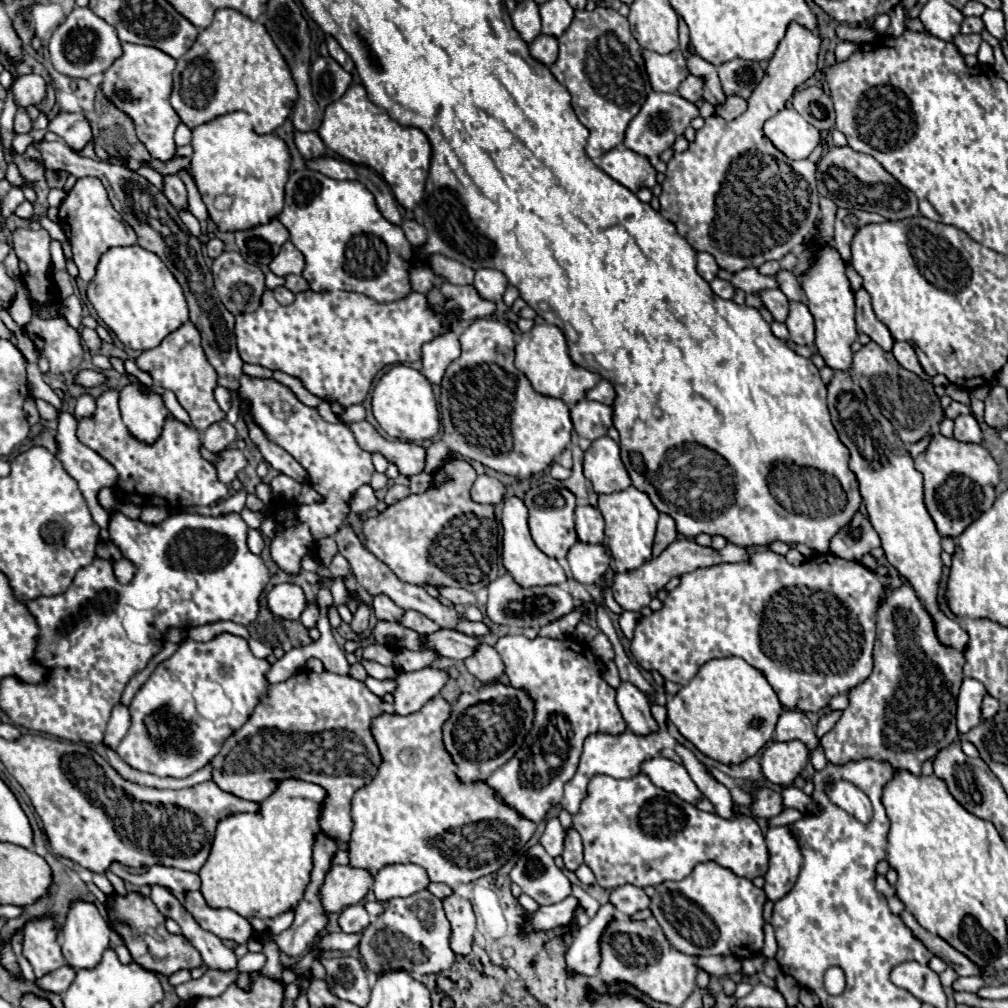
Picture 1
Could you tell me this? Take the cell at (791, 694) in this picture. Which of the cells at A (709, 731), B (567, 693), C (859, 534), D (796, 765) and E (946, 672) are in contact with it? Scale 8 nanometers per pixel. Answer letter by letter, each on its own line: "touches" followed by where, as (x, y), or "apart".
A: touches (749, 665)
B: apart
C: touches (843, 557)
D: apart
E: touches (875, 637)

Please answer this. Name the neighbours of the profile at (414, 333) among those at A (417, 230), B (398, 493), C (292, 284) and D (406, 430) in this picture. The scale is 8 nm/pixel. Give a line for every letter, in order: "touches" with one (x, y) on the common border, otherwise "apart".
A: apart
B: apart
C: touches (301, 291)
D: touches (399, 363)

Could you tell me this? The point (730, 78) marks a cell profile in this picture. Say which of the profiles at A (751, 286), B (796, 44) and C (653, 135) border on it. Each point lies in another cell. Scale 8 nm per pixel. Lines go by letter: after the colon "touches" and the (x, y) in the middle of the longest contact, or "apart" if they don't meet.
A: apart
B: touches (758, 83)
C: apart

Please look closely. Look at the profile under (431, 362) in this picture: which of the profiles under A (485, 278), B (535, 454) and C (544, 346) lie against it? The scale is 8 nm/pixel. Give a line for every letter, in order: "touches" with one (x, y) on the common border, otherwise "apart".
A: apart
B: touches (454, 359)
C: apart

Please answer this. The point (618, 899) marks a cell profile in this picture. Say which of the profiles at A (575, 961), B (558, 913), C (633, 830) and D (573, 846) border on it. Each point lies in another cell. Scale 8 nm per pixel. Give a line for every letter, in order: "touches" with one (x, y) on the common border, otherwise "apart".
A: touches (612, 905)
B: apart
C: touches (627, 883)
D: apart

